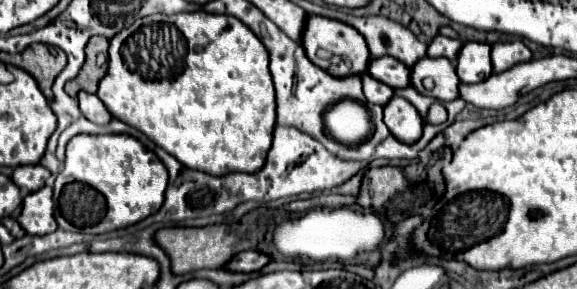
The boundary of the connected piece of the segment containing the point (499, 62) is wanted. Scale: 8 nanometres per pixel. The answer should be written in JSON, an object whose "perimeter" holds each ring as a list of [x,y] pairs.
{"perimeter":[[[506,41],[506,43],[494,43],[490,57],[492,57],[494,73],[502,73],[512,65],[532,59],[532,53],[522,41]]]}

